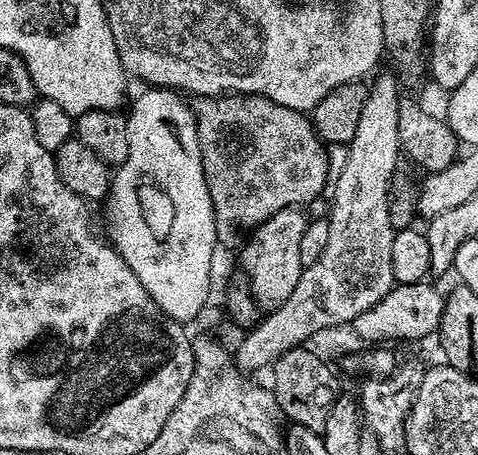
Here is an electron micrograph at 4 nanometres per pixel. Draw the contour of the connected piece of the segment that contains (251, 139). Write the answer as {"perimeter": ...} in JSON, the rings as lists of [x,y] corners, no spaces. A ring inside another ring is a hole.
{"perimeter":[[[198,96],[193,99],[192,109],[194,112],[194,123],[198,129],[198,143],[200,144],[200,156],[202,157],[202,167],[204,168],[204,180],[208,184],[208,192],[212,196],[212,204],[214,205],[214,219],[216,220],[216,228],[219,235],[234,233],[238,228],[246,229],[246,232],[253,231],[264,220],[268,220],[272,216],[276,216],[274,211],[276,202],[288,203],[288,176],[290,174],[298,174],[302,168],[310,168],[312,164],[322,164],[324,160],[329,160],[327,147],[324,145],[317,132],[314,131],[314,123],[303,111],[293,110],[292,108],[284,108],[284,104],[276,104],[271,98],[261,96]]]}

